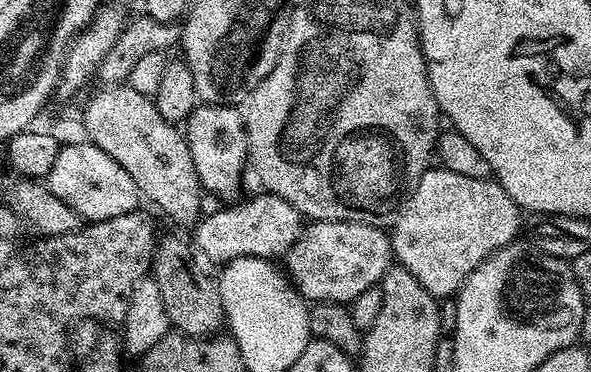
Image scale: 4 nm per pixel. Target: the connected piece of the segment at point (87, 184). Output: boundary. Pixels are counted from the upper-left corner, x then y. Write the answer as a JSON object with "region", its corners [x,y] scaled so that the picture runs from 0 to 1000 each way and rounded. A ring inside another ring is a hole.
{"region":[[[151,379],[137,382],[100,392],[98,419],[81,462],[85,516],[146,594],[200,583],[228,565],[235,554],[237,527],[223,476],[217,476],[217,465],[210,465],[210,454],[203,454],[183,411]]]}

